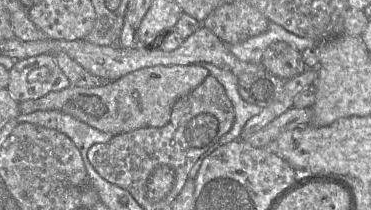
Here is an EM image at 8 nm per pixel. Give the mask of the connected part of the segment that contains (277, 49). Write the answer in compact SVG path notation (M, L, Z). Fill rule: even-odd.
M282 41L268 46L260 63L269 73L283 80L298 76L307 69L301 52Z

